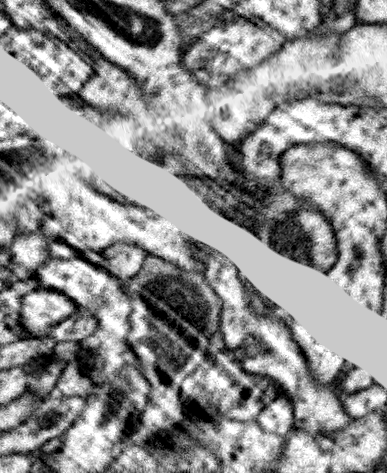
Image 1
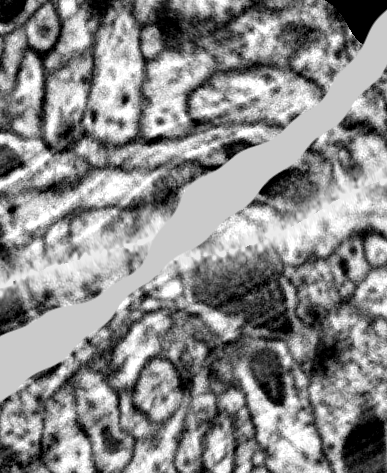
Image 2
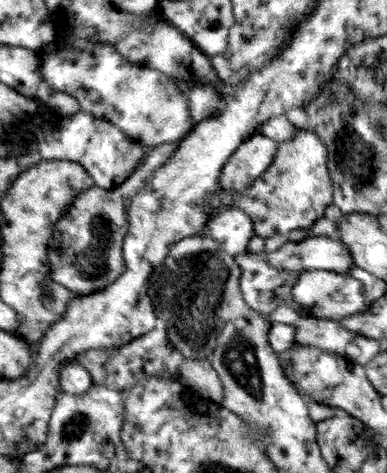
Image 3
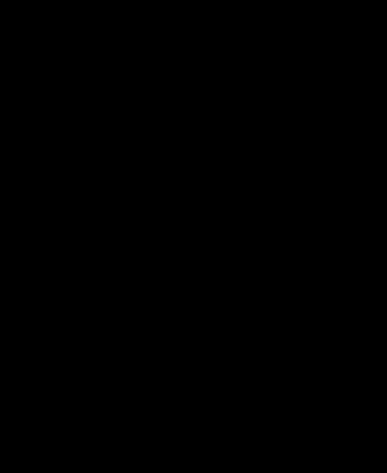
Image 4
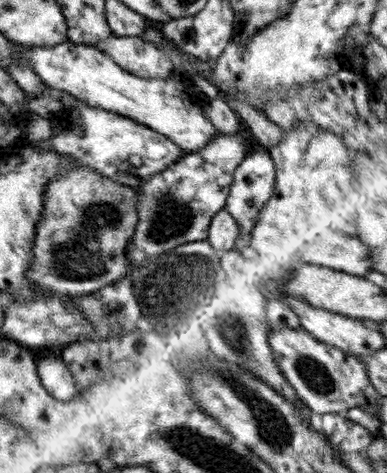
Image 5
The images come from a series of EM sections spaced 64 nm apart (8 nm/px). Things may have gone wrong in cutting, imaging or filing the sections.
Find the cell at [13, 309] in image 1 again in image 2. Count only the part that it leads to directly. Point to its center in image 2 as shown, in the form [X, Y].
[132, 421]

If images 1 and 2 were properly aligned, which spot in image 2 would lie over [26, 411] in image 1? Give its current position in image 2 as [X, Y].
[222, 456]

